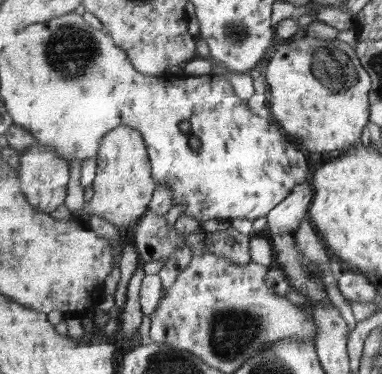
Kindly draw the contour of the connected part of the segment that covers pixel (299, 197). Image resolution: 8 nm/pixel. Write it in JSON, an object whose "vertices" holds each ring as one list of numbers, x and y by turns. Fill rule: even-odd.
{"vertices":[[306,180,293,190,285,201,280,202,267,216,266,227,270,236,298,230,300,222,310,211,314,194,312,182]]}

